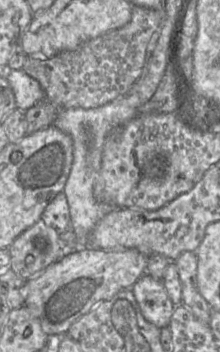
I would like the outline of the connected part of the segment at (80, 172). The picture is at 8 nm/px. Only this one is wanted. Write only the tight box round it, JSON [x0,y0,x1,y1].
[53,94,141,247]

